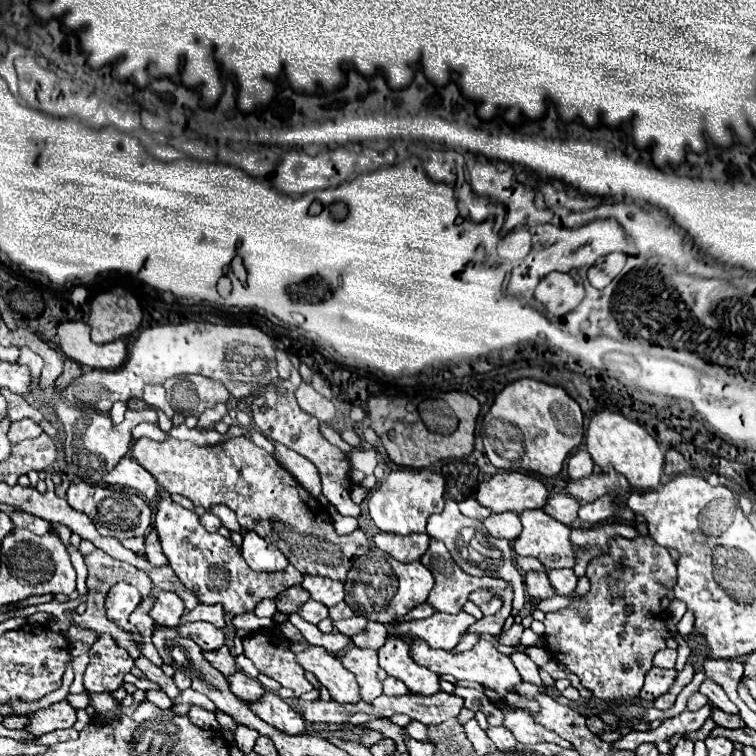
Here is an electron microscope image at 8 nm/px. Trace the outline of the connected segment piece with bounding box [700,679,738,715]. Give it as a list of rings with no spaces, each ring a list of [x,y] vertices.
[[[706,679],[702,685],[700,685],[700,693],[706,695],[710,699],[710,703],[714,703],[716,707],[720,707],[724,713],[730,713],[730,715],[738,715],[738,707],[728,699],[728,695],[724,693],[724,689],[714,683],[712,679]]]

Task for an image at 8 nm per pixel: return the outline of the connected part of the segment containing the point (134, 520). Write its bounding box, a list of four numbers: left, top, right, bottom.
[68,481,150,541]

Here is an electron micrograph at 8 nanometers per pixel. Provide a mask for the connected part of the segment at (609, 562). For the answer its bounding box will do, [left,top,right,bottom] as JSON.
[546,535,676,701]

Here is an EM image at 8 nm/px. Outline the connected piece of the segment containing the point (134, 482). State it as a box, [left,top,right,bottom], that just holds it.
[104,457,158,499]

